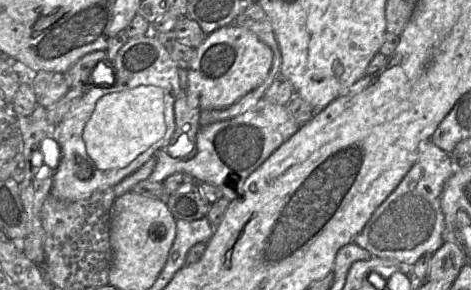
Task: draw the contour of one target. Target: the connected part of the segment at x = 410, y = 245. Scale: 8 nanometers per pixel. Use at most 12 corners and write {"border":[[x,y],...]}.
{"border":[[431,139],[352,243],[412,266],[444,243],[455,160]]}

